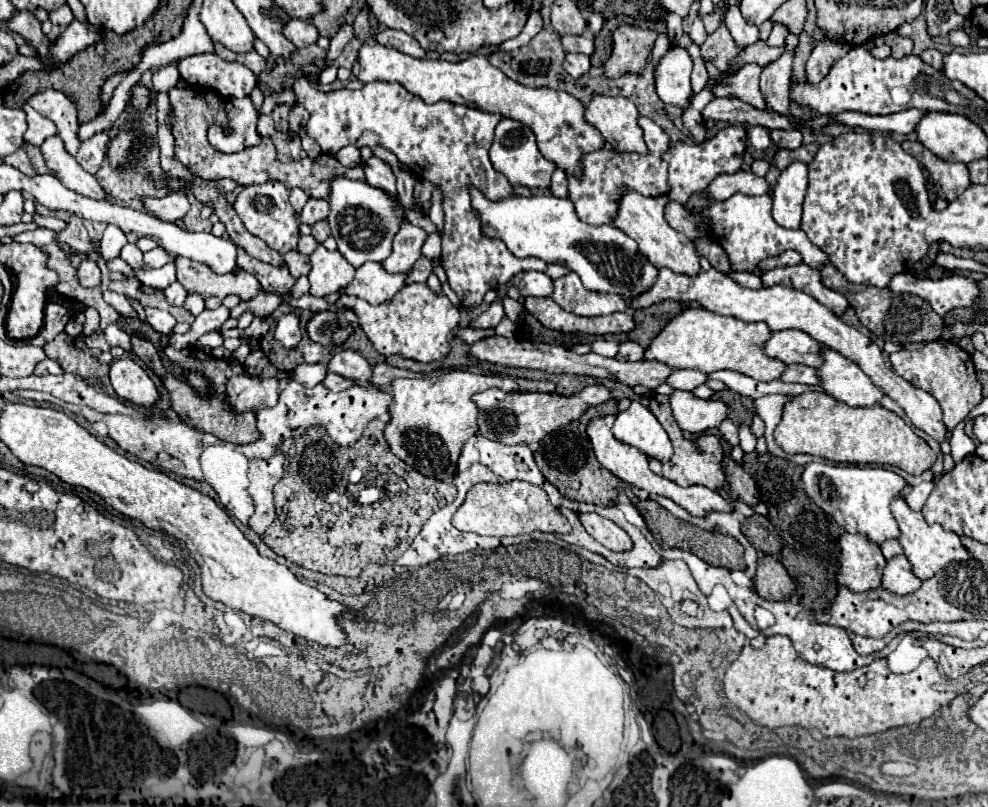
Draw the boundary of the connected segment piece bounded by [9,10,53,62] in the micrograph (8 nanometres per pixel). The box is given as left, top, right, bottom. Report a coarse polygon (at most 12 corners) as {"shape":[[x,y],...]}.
{"shape":[[25,10],[17,12],[9,28],[23,36],[41,62],[49,60],[51,40],[41,22]]}

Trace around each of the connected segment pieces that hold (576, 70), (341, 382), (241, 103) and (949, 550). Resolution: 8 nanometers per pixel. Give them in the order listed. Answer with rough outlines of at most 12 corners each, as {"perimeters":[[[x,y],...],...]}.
{"perimeters":[[[567,54],[563,68],[573,78],[589,72],[585,54]],[[327,374],[323,386],[331,392],[353,386],[351,380],[345,380],[337,374]],[[227,98],[231,132],[215,150],[231,154],[257,146],[257,110],[251,98]],[[903,498],[891,510],[919,580],[971,558],[955,532],[929,526]]]}

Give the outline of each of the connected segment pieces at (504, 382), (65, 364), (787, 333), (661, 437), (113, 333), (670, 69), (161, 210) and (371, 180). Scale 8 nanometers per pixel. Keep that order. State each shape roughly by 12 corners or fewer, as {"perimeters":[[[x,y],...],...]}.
{"perimeters":[[[511,376],[395,380],[385,440],[423,476],[457,474],[479,432],[471,398]],[[61,332],[43,346],[47,358],[87,380],[93,354]],[[781,330],[765,352],[785,364],[819,368],[825,346],[801,330]],[[639,402],[617,414],[613,436],[647,458],[669,462],[673,446]],[[117,324],[107,328],[107,344],[131,354],[131,336]],[[671,48],[655,72],[665,104],[691,106],[693,60]],[[181,192],[141,196],[145,210],[165,222],[181,220],[189,200]],[[379,158],[365,164],[367,184],[397,196],[395,174]]]}

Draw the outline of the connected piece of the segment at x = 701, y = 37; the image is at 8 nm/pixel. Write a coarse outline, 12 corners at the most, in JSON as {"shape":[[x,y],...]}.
{"shape":[[699,10],[689,31],[693,43],[701,46],[708,36]]}

